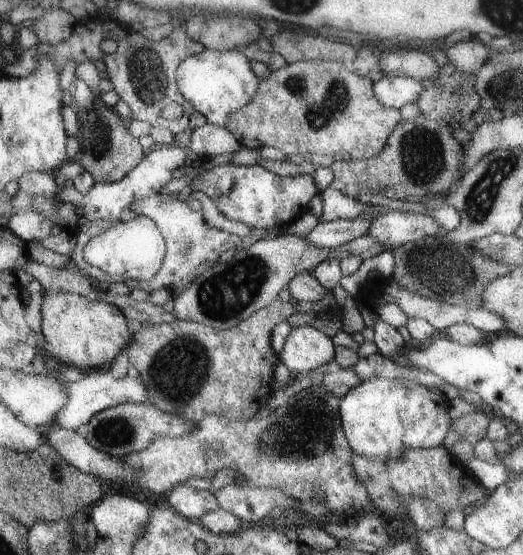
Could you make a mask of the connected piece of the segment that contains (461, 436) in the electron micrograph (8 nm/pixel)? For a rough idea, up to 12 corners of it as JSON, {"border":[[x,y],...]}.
{"border":[[482,410],[452,420],[442,442],[450,450],[464,440],[474,446],[486,438],[490,420]]}

